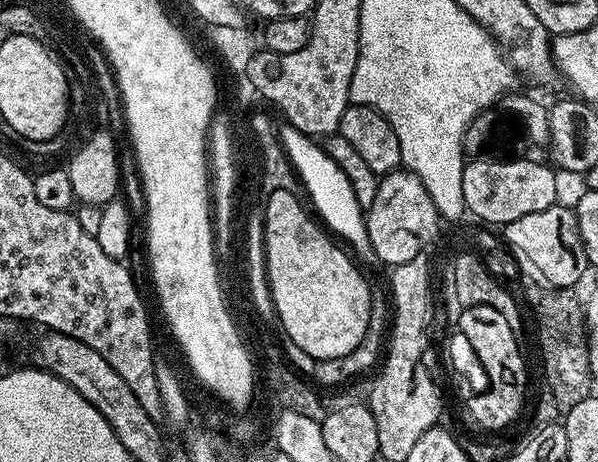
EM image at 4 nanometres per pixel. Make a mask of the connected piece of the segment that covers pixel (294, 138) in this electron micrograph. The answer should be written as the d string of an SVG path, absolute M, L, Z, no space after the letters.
M284 123L281 124L281 128L280 126L277 128L276 133L289 164L296 172L301 186L304 185L308 191L313 203L311 203L311 206L314 209L316 207L319 213L317 213L317 216L323 221L323 224L335 236L338 236L341 240L346 239L352 245L351 250L361 264L375 264L377 258L373 252L373 245L370 243L363 208L360 208L356 202L353 187L346 175L342 173L342 169L339 169L338 165L330 160L329 155L315 140L303 135L296 127Z

